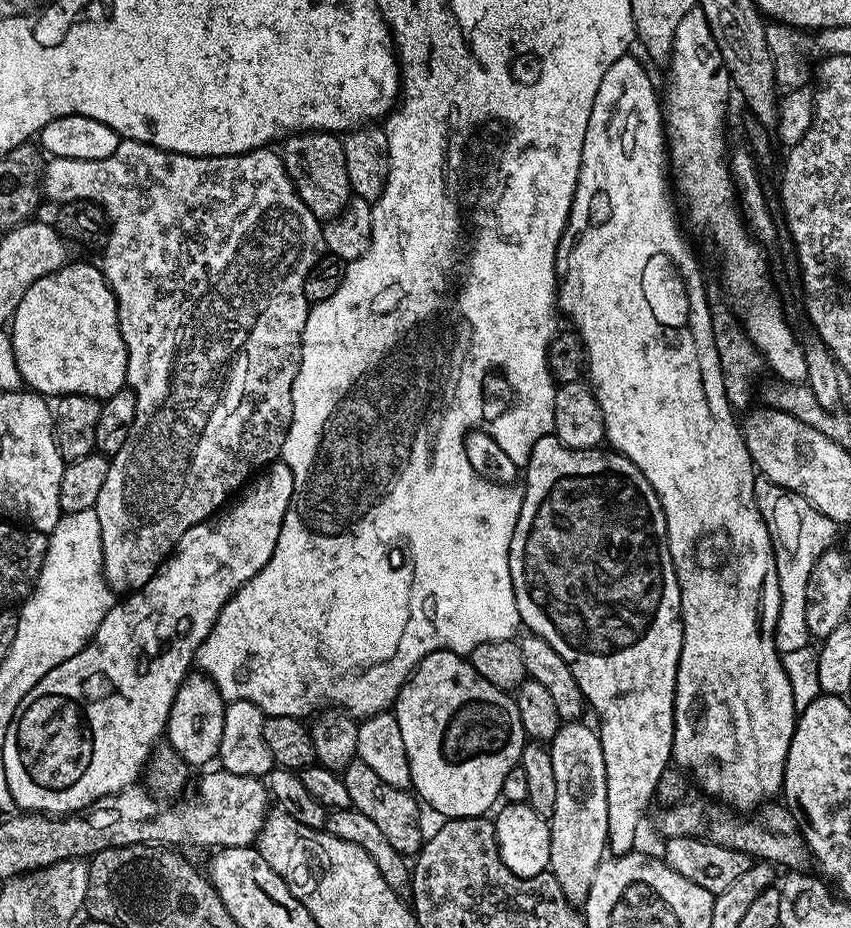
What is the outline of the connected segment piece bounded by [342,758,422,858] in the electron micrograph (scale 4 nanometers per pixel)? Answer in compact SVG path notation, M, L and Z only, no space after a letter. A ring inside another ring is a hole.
M359 758L349 762L343 768L342 775L346 790L350 790L352 808L366 814L382 830L383 837L394 846L394 850L405 858L415 857L422 843L420 828L416 825L421 808L417 797L411 791L390 786L390 782L382 782L382 778L378 778L378 774L374 774L374 770L370 770L370 766Z

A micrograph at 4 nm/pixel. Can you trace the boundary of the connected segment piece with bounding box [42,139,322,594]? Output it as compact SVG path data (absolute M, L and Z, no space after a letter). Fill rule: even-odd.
M121 139L118 150L114 150L114 154L110 154L110 158L102 158L101 160L75 160L74 158L54 156L45 163L42 173L42 192L47 199L49 196L50 199L56 200L55 202L67 202L70 200L89 200L90 202L94 202L100 208L103 208L104 213L108 215L110 225L108 238L102 249L102 255L104 255L102 271L104 277L108 279L108 285L112 288L112 293L116 296L120 333L126 342L126 350L128 351L128 379L126 384L138 398L138 414L134 418L133 428L130 430L129 437L126 438L126 444L122 446L122 450L118 450L116 455L111 457L108 473L106 474L106 482L102 485L102 491L98 493L98 502L95 507L96 523L101 527L101 550L104 555L103 577L117 593L124 594L129 590L146 586L146 582L150 582L150 578L154 575L156 569L176 551L176 544L182 538L182 534L186 534L186 530L190 530L190 526L207 520L209 516L219 512L222 506L229 503L230 497L233 494L239 493L245 487L249 478L253 477L257 473L257 470L271 464L273 460L277 459L283 453L286 434L292 421L292 387L294 386L294 378L300 369L302 334L304 333L308 309L310 307L304 293L304 284L308 281L310 273L317 267L318 261L321 259L319 256L320 252L322 253L322 224L319 220L316 220L314 214L300 200L296 185L292 183L291 177L285 172L281 153L279 151L268 151L272 150L262 147L257 148L255 152L243 152L240 156L187 156L181 152L167 152L166 150L155 148L149 144L143 144L137 140Z

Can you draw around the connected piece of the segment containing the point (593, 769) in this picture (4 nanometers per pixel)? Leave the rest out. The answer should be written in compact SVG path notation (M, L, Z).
M584 722L561 723L558 734L550 742L554 779L558 785L558 799L550 817L550 862L551 874L558 878L562 894L573 906L583 905L590 894L590 882L594 882L594 870L605 859L608 847L608 791L606 790L606 758L602 758L600 733L595 727L587 728Z

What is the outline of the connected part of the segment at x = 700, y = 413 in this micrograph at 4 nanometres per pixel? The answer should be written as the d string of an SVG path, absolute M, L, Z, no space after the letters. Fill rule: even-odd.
M629 54L615 60L610 70L602 74L602 86L598 86L598 94L594 94L594 106L590 110L586 138L582 142L582 162L578 170L578 182L570 206L568 225L564 227L564 233L560 235L560 244L556 248L556 302L559 311L568 315L568 320L572 323L569 325L584 343L586 376L602 410L607 443L620 455L634 462L638 470L642 470L646 482L650 482L654 494L658 494L666 518L670 558L674 562L680 587L680 616L684 619L684 641L676 675L672 760L684 772L690 774L695 787L697 784L704 791L701 793L705 797L727 804L733 810L752 810L771 801L775 797L772 795L775 792L777 795L783 789L786 754L790 750L798 719L790 678L784 673L781 653L776 648L780 583L776 573L774 537L772 529L768 527L756 504L758 473L748 453L737 413L726 398L722 366L712 329L712 304L710 299L708 300L707 290L704 289L704 276L700 273L700 264L696 261L691 246L684 241L684 236L680 233L680 224L676 221L678 208L672 205L673 193L670 191L669 177L668 180L664 177L664 167L669 167L670 157L666 147L666 121L662 115L662 100L661 97L656 97L656 88L652 85L647 70L634 56Z

